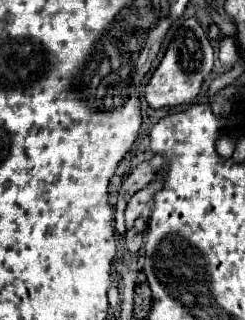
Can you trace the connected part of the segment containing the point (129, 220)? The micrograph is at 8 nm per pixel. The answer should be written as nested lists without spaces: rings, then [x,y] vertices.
[[[138,195],[134,199],[130,199],[130,203],[126,207],[126,227],[132,227],[132,223],[138,219],[140,203],[142,203],[142,199],[138,199]]]

